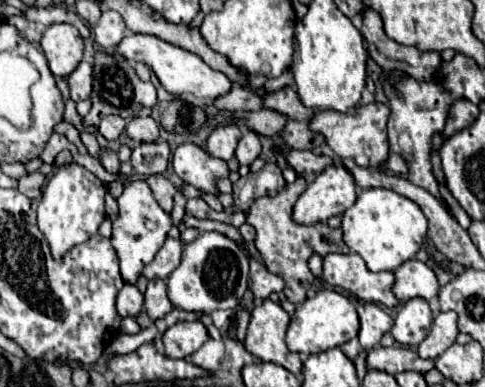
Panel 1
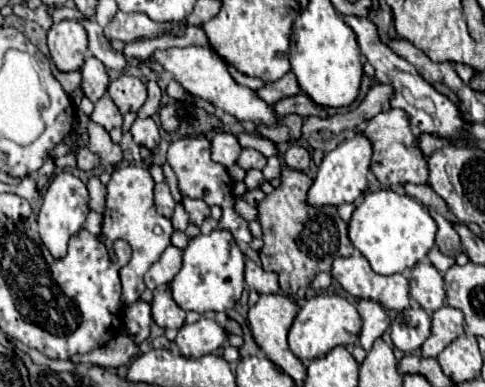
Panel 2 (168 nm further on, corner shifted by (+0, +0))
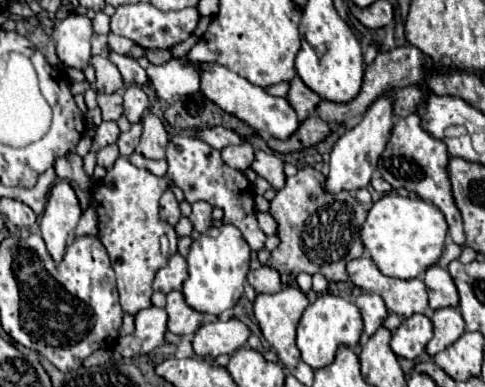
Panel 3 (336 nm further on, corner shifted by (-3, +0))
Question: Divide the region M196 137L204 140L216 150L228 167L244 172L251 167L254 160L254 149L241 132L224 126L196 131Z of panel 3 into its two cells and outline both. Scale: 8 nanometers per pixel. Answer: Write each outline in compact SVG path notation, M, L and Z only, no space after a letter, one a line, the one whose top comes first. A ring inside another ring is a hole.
M214 126L214 128L196 131L196 137L220 151L226 146L243 144L247 141L242 137L241 132L224 126Z
M247 140L243 144L229 145L222 148L220 156L228 167L244 172L251 167L254 160L254 149Z

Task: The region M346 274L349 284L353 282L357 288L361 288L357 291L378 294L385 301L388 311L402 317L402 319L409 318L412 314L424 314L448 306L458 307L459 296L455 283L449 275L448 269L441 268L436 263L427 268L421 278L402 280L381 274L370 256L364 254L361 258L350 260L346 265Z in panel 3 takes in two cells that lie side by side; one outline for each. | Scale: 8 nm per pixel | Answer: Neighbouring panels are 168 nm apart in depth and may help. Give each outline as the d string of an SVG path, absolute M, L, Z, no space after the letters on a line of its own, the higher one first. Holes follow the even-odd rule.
M364 254L361 258L356 258L356 260L350 260L346 265L346 274L348 275L349 284L353 282L357 288L361 288L357 291L378 294L385 301L388 311L402 317L402 319L409 318L412 314L429 312L426 287L420 277L402 280L385 276L379 272L379 268L377 268L375 262L371 260L368 254Z
M435 263L425 270L421 279L428 295L429 312L448 306L458 307L457 287L448 269L441 268Z

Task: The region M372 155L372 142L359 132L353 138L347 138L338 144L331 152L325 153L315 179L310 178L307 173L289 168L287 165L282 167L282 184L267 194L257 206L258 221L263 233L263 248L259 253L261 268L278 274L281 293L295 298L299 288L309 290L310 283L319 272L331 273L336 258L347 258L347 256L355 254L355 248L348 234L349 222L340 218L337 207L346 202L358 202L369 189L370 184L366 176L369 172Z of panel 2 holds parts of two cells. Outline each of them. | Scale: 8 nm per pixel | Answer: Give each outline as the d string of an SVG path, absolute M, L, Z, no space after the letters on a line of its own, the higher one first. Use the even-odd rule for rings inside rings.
M361 132L355 134L353 138L347 138L336 148L333 148L331 152L325 153L307 195L308 204L313 207L328 205L338 207L346 202L355 203L361 200L370 186L366 176L369 172L372 155L372 142Z
M287 165L282 167L281 172L282 184L257 206L263 233L259 257L262 269L278 274L281 293L295 298L299 288L308 291L319 272L331 273L334 260L352 256L355 248L348 234L349 222L340 218L336 206L313 207L308 204L307 195L313 179Z

